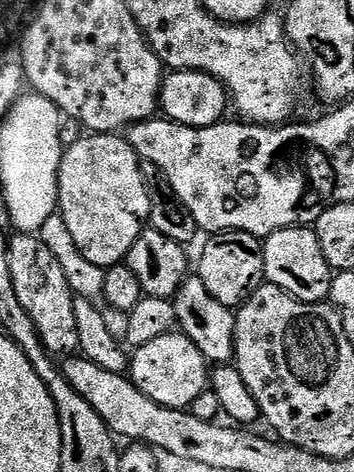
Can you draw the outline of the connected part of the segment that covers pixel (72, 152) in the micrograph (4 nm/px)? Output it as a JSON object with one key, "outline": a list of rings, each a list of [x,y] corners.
{"outline":[[[114,132],[85,134],[62,154],[58,171],[58,207],[64,222],[78,243],[78,248],[89,259],[101,266],[123,263],[129,257],[132,246],[141,234],[146,220],[152,216],[152,192],[146,189],[142,168],[138,165],[139,153],[125,135]]]}

